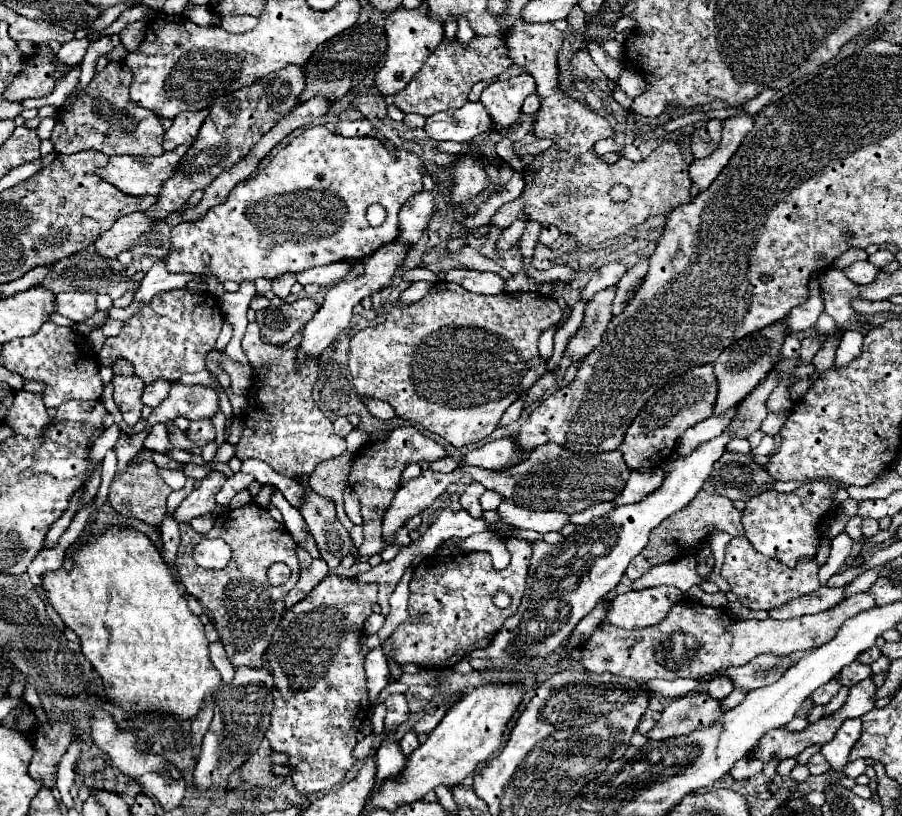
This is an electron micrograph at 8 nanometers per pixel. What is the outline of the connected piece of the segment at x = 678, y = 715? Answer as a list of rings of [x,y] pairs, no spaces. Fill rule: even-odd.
[[[688,692],[686,696],[674,698],[664,708],[660,720],[646,736],[650,740],[678,738],[692,730],[712,726],[724,714],[726,710],[722,708],[722,700],[716,700],[706,692]]]

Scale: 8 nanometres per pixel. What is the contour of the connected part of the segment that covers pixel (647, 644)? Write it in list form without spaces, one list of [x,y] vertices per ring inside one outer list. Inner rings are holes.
[[[852,594],[838,606],[812,616],[802,616],[794,620],[736,620],[724,608],[708,608],[700,602],[688,600],[682,604],[674,604],[666,618],[658,626],[632,628],[622,630],[610,626],[606,620],[592,632],[582,646],[582,664],[588,672],[596,674],[618,674],[628,678],[644,678],[644,682],[652,678],[676,680],[676,678],[692,678],[702,680],[710,674],[732,666],[744,666],[752,658],[760,654],[776,654],[788,656],[794,652],[806,652],[822,646],[830,638],[834,638],[838,626],[858,612],[874,608],[876,602],[872,594]]]

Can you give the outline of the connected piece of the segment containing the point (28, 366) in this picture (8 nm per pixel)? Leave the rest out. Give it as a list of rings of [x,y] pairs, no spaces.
[[[44,322],[36,334],[4,344],[2,358],[8,370],[22,374],[26,380],[44,380],[48,384],[44,390],[44,404],[48,408],[58,408],[62,402],[74,398],[98,400],[102,396],[102,382],[98,376],[100,366],[96,362],[96,354],[90,348],[86,336],[74,332],[72,328]]]

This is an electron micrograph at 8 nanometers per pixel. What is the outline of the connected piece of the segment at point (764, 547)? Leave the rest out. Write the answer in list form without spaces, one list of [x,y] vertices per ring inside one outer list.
[[[808,482],[788,494],[768,490],[760,496],[750,498],[744,508],[744,530],[748,540],[758,552],[776,558],[786,566],[794,566],[802,556],[816,556],[820,544],[818,524],[826,514],[836,512],[836,508],[832,506],[834,490],[834,486],[824,482]]]

